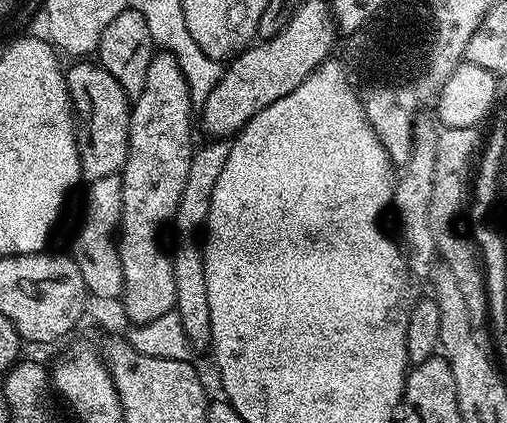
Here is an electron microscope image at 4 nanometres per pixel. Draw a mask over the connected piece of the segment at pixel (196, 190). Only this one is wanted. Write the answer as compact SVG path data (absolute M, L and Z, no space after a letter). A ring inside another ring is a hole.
M208 139L205 140L205 145L195 150L192 154L192 158L190 159L190 171L186 175L186 187L182 187L182 199L178 203L178 207L176 208L176 216L174 218L174 226L176 225L176 229L180 234L177 235L176 241L176 249L173 248L171 250L172 254L172 266L174 267L174 279L176 280L176 308L174 312L176 313L178 319L181 320L182 328L186 333L186 339L189 340L190 345L192 346L193 350L200 351L200 349L207 350L212 343L212 336L210 335L210 298L206 296L206 271L204 270L204 250L198 244L198 237L196 241L196 232L203 230L205 228L206 222L208 220L208 212L210 211L210 199L214 195L214 187L218 184L218 178L222 176L222 171L226 167L226 158L230 156L230 149L231 144L227 140L224 139Z

